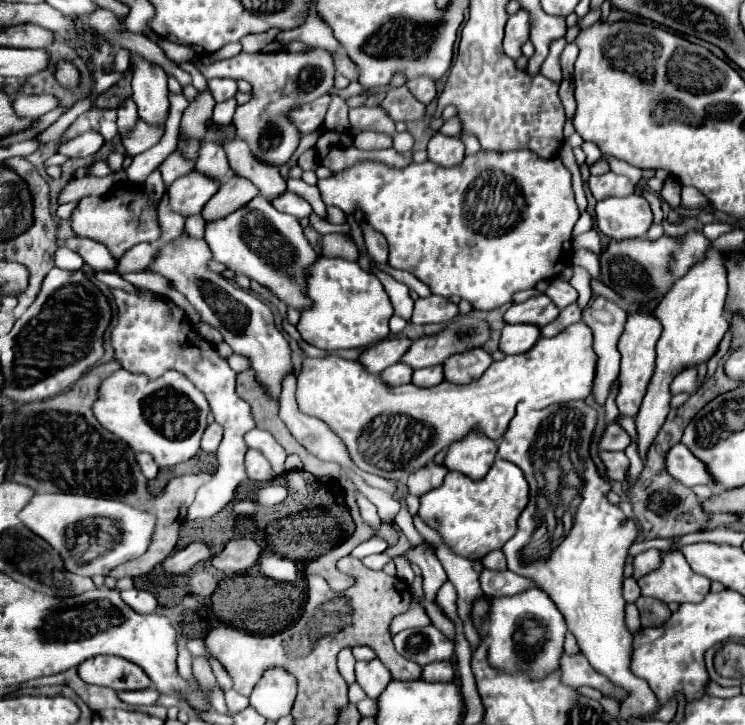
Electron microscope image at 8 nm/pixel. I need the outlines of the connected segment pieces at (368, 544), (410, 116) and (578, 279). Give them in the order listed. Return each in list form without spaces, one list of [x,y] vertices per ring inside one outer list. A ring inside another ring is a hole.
[[[369,538],[369,540],[361,542],[361,544],[351,552],[351,556],[353,556],[353,558],[365,558],[365,556],[369,556],[369,554],[383,552],[385,548],[387,548],[385,540],[381,540],[381,538]]]
[[[405,86],[391,88],[385,96],[385,100],[381,102],[381,106],[389,112],[389,116],[395,122],[399,122],[399,120],[407,122],[407,120],[417,120],[417,118],[425,116],[425,104],[415,100]]]
[[[575,266],[575,274],[573,274],[573,278],[571,278],[571,284],[573,284],[573,288],[575,288],[577,294],[579,294],[579,298],[577,298],[577,306],[579,306],[579,308],[585,308],[587,302],[591,300],[589,280],[591,280],[591,276],[589,276],[583,268]]]

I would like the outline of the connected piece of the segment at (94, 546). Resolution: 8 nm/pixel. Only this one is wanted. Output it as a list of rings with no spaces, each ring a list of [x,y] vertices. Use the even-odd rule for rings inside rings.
[[[68,492],[35,494],[29,500],[29,504],[21,510],[19,520],[37,536],[47,540],[61,554],[65,568],[69,572],[81,576],[93,576],[93,574],[105,576],[111,568],[141,556],[151,542],[155,526],[153,514],[135,510],[129,504]],[[121,520],[123,520],[123,532],[119,532]],[[71,528],[83,528],[83,532],[77,532],[77,536],[71,534],[69,538]],[[115,534],[117,540],[113,540]]]

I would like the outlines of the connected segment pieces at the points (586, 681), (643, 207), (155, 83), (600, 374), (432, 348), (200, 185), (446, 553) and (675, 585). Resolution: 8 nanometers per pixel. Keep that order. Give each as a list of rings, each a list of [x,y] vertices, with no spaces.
[[[583,654],[577,656],[563,656],[561,658],[561,682],[565,686],[571,688],[579,688],[579,686],[591,686],[601,690],[601,694],[613,698],[613,700],[621,700],[623,692],[619,688],[615,688],[613,684],[609,684],[609,680],[605,676],[599,676],[589,662],[585,660]]]
[[[639,194],[597,202],[595,218],[599,231],[614,240],[645,236],[653,224],[649,202]]]
[[[131,54],[133,64],[133,102],[137,104],[139,118],[149,126],[163,126],[169,116],[169,92],[167,92],[167,74],[137,54]]]
[[[597,296],[591,304],[591,308],[587,308],[583,312],[583,322],[589,326],[589,330],[593,332],[593,350],[597,354],[597,376],[593,380],[593,400],[603,406],[609,392],[611,392],[611,386],[613,382],[617,380],[619,372],[617,372],[617,338],[621,336],[623,332],[623,324],[627,320],[627,312],[613,300],[609,298],[603,298],[603,296]]]
[[[457,316],[453,322],[447,324],[447,328],[443,332],[439,332],[435,336],[425,336],[425,338],[415,340],[409,346],[409,352],[405,352],[405,356],[401,356],[401,362],[409,364],[413,370],[435,366],[435,364],[441,364],[451,354],[467,352],[471,348],[481,346],[487,338],[489,338],[489,328],[487,328],[485,320],[479,320],[479,318],[473,318],[473,316]]]
[[[189,172],[181,178],[177,178],[167,194],[169,194],[169,208],[173,212],[179,212],[183,218],[189,218],[193,214],[201,214],[207,200],[219,190],[219,184],[215,180],[209,180],[201,172]]]
[[[415,516],[413,522],[415,522],[415,528],[421,532],[421,536],[429,544],[437,546],[437,558],[443,564],[449,582],[453,582],[453,586],[457,590],[457,612],[463,622],[463,634],[471,646],[471,652],[475,652],[481,644],[481,636],[473,624],[471,610],[473,610],[475,600],[479,600],[483,596],[483,590],[479,586],[479,574],[483,570],[483,564],[473,562],[473,560],[465,560],[463,556],[453,554],[449,548],[443,546],[439,534],[435,530],[429,530],[419,516]]]
[[[661,552],[661,564],[653,572],[641,576],[639,580],[641,596],[651,596],[661,602],[701,602],[711,588],[711,582],[705,576],[699,576],[691,570],[681,552]]]

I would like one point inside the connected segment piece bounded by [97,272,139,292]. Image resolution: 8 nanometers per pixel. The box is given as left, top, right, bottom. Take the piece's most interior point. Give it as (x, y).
(111, 279)

